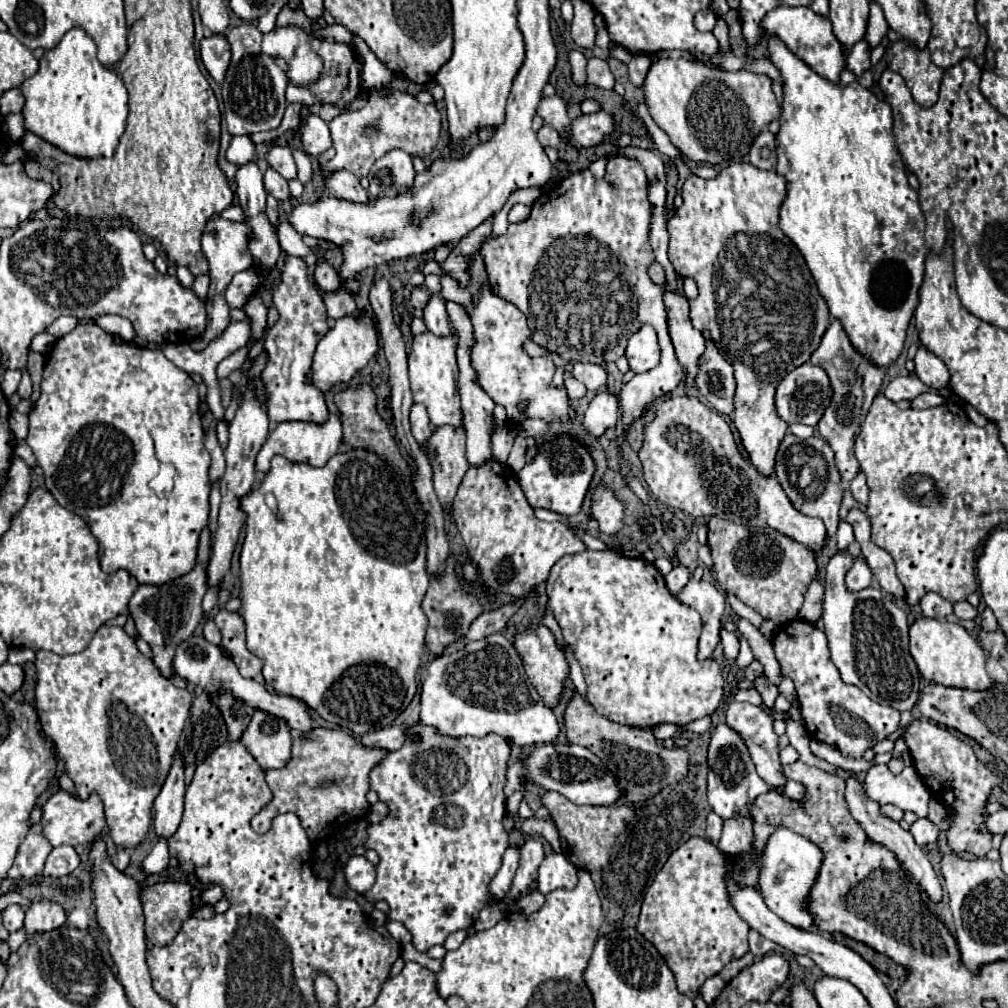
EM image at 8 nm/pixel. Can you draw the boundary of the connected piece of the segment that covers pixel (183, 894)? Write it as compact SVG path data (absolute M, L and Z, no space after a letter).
M167 881L141 887L145 931L153 947L165 947L179 933L181 923L193 915L193 887L183 881Z

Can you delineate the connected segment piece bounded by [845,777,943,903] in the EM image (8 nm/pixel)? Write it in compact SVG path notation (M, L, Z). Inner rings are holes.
M849 777L847 781L847 789L845 789L845 799L847 799L847 805L849 805L849 811L851 811L851 815L861 823L861 827L867 831L867 835L873 839L873 841L877 841L877 843L883 843L885 847L889 847L895 855L897 855L897 859L899 859L899 863L913 875L913 879L919 883L919 887L929 895L929 899L931 901L935 901L935 903L939 903L941 901L941 897L943 897L943 891L941 891L941 881L939 881L939 877L937 877L937 873L933 871L933 867L931 867L931 863L929 863L929 859L927 859L927 855L925 855L925 851L913 841L913 835L909 833L909 831L905 831L905 829L901 829L901 825L899 823L895 823L895 821L891 821L889 817L885 817L885 815L881 815L879 813L879 803L875 803L875 801L871 801L871 799L867 799L867 795L865 795L865 791L863 791L863 785L859 783L859 779L855 779L855 777Z

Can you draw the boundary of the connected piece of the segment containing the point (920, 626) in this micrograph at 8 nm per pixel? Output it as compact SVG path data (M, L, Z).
M919 617L909 631L909 649L919 667L923 679L939 683L945 687L959 687L971 691L985 691L993 685L991 677L985 671L985 653L977 639L973 639L961 625L949 623L945 619L927 619Z

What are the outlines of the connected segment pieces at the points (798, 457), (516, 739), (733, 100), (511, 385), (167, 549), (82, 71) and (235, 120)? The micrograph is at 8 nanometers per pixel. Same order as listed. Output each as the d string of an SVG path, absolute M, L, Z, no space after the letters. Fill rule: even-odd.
M785 435L777 451L775 475L783 491L787 493L789 501L793 503L793 507L807 517L819 517L827 527L827 537L831 539L839 523L839 505L841 505L843 489L829 443L819 435L813 435L809 439Z
M503 633L467 643L463 651L431 661L421 691L419 723L449 737L495 733L519 747L553 743L559 735L559 721L531 685L519 653Z
M683 57L657 59L647 73L643 93L653 121L669 135L671 143L695 163L725 165L745 159L761 129L781 115L767 75L745 69L713 69Z
M489 283L479 291L479 297L475 299L471 321L475 327L475 351L473 367L479 371L479 385L495 399L495 403L505 405L507 419L509 421L521 421L525 417L539 417L543 421L555 421L555 419L573 419L575 411L569 405L567 391L563 387L549 387L555 365L549 357L529 357L523 351L523 341L531 335L527 329L525 315L505 299L499 299ZM519 401L529 401L525 411L519 411Z
M79 325L71 333L57 339L45 359L43 369L43 381L41 381L41 397L37 399L35 407L29 413L29 433L27 433L27 445L33 449L33 455L37 459L37 465L43 469L45 475L45 487L51 491L55 501L85 519L91 533L99 541L99 561L101 569L105 573L115 573L119 569L129 571L141 585L165 585L173 579L189 573L197 565L197 543L199 533L207 525L209 519L209 465L211 457L203 445L205 433L201 427L201 415L199 415L199 397L197 397L197 385L183 369L175 367L165 355L159 355L159 351L151 351L147 347L139 347L127 341L117 343L117 335L105 333L99 325Z
M71 29L65 33L61 43L45 51L45 55L39 61L39 71L25 79L21 85L25 105L23 105L23 119L25 119L25 129L41 137L43 141L59 147L67 155L81 157L81 159L95 159L95 157L111 157L119 145L119 137L125 131L125 121L127 121L127 89L121 81L121 77L103 67L97 59L97 49L93 39L83 31L83 29Z
M243 23L231 29L227 35L233 57L221 91L225 105L225 121L231 135L251 135L259 131L277 129L287 107L285 87L289 79L283 69L275 69L275 65L271 69L271 57L261 53L261 37L261 31L253 23Z

